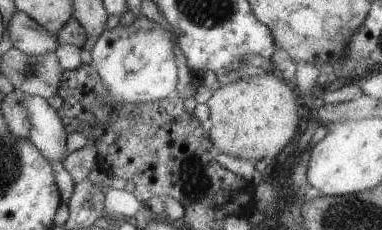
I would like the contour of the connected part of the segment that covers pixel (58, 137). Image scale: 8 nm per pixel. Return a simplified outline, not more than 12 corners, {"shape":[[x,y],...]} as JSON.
{"shape":[[26,95],[31,142],[46,160],[63,163],[68,133],[45,98]]}

